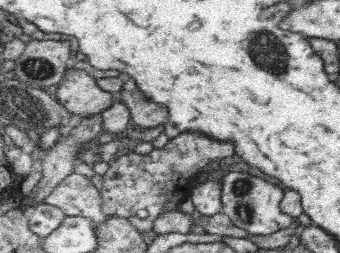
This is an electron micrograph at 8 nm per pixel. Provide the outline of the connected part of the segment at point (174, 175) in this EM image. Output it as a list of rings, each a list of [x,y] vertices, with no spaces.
[[[182,133],[174,139],[168,140],[168,144],[163,149],[152,149],[148,155],[138,155],[138,153],[128,153],[110,163],[110,168],[103,175],[103,211],[107,215],[127,219],[135,225],[142,233],[155,231],[155,223],[164,212],[179,210],[181,201],[192,195],[191,182],[196,179],[196,174],[202,169],[206,169],[210,163],[218,159],[232,159],[234,149],[232,145],[224,145],[220,141],[212,141],[208,137],[202,137],[198,133]]]

